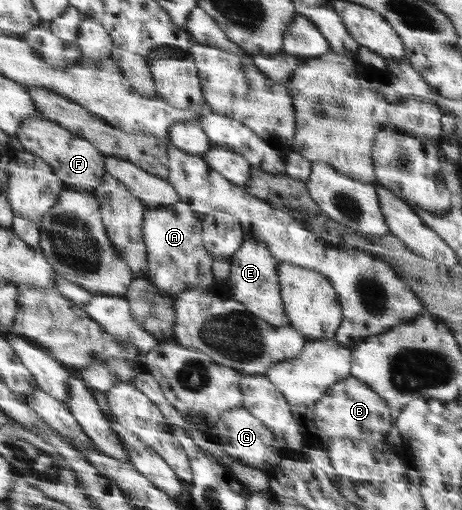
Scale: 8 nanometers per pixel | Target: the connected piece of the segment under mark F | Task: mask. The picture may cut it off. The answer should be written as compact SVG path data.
M39 112L23 121L22 127L16 134L19 143L27 152L42 157L55 174L62 178L67 189L75 189L79 192L89 193L97 190L102 184L105 168L103 168L103 154L97 146L91 145L86 138L71 133L69 129L62 128L60 124L48 120Z

